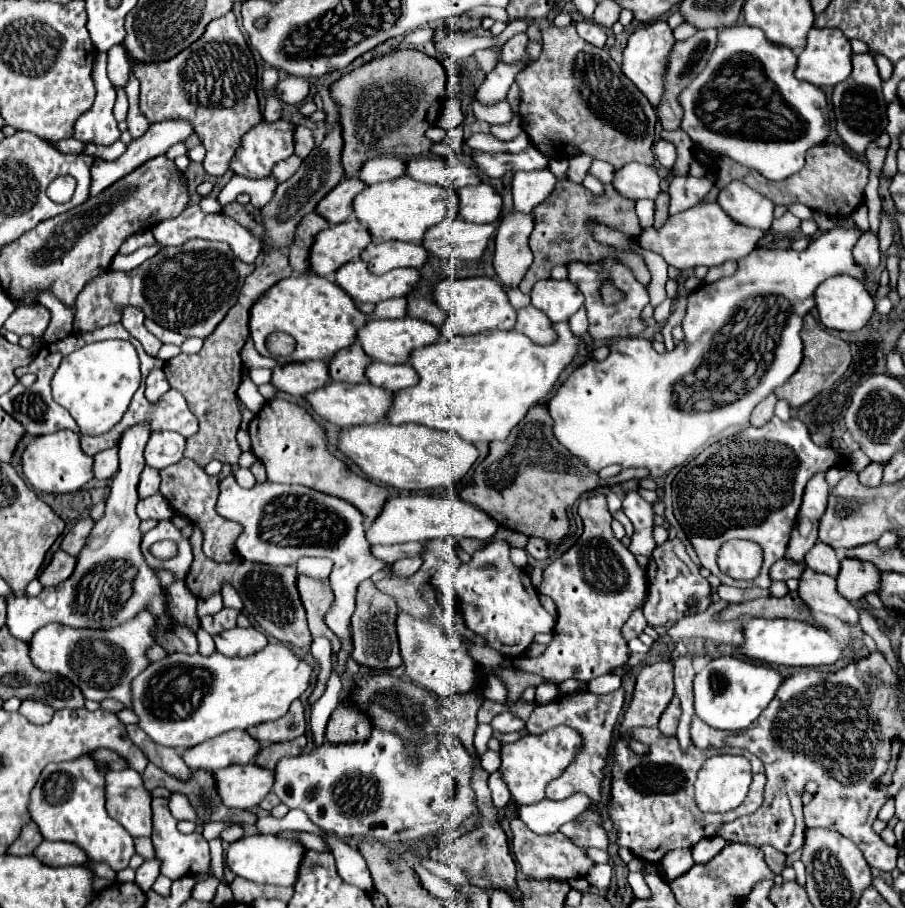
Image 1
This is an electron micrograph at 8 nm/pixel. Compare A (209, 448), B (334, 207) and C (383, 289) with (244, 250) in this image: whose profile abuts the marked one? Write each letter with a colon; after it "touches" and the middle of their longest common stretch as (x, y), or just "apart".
A: touches (261, 251)
B: apart
C: apart

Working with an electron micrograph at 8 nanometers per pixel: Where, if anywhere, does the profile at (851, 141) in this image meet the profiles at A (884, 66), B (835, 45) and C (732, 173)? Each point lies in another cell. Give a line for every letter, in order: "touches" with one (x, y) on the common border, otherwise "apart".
A: touches (877, 67)
B: touches (849, 74)
C: touches (848, 150)

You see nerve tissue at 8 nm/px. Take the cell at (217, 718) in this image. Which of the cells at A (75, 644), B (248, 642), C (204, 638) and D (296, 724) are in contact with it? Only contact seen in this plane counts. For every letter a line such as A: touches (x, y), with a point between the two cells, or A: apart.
A: touches (130, 684)
B: touches (240, 656)
C: touches (206, 655)
D: touches (274, 719)

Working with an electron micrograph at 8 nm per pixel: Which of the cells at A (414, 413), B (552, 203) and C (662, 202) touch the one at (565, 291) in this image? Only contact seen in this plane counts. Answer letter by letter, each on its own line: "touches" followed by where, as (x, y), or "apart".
A: touches (560, 322)
B: touches (537, 282)
C: apart

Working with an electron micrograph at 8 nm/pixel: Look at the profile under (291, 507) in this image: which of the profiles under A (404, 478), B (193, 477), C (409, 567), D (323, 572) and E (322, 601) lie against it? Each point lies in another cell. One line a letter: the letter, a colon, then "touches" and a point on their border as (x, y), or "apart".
A: apart
B: touches (227, 519)
C: touches (398, 573)
D: touches (319, 556)
E: touches (326, 616)

